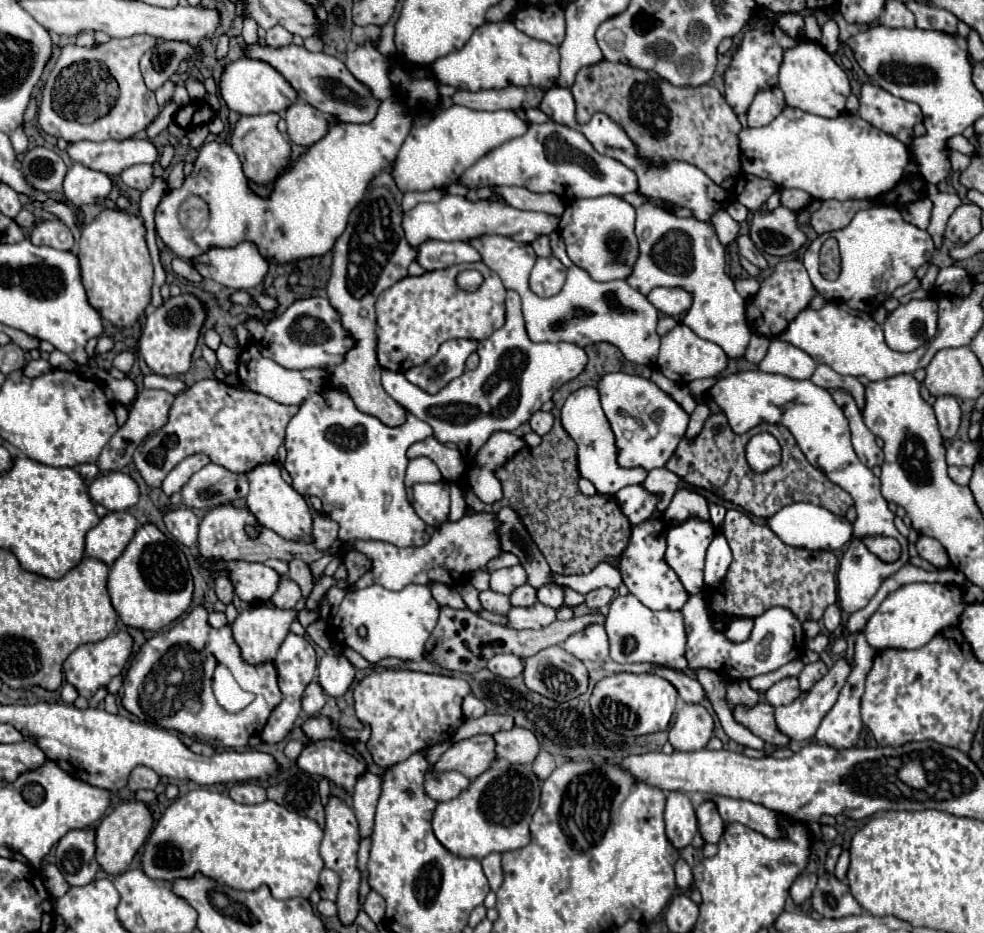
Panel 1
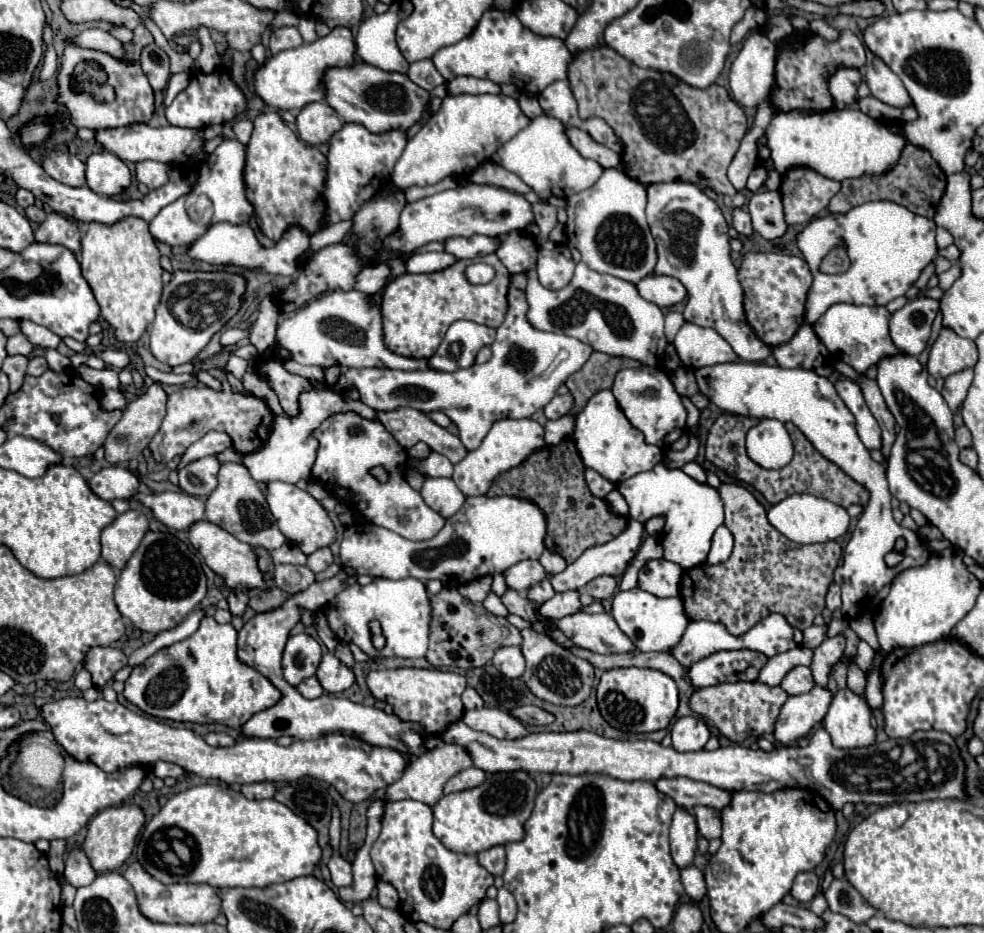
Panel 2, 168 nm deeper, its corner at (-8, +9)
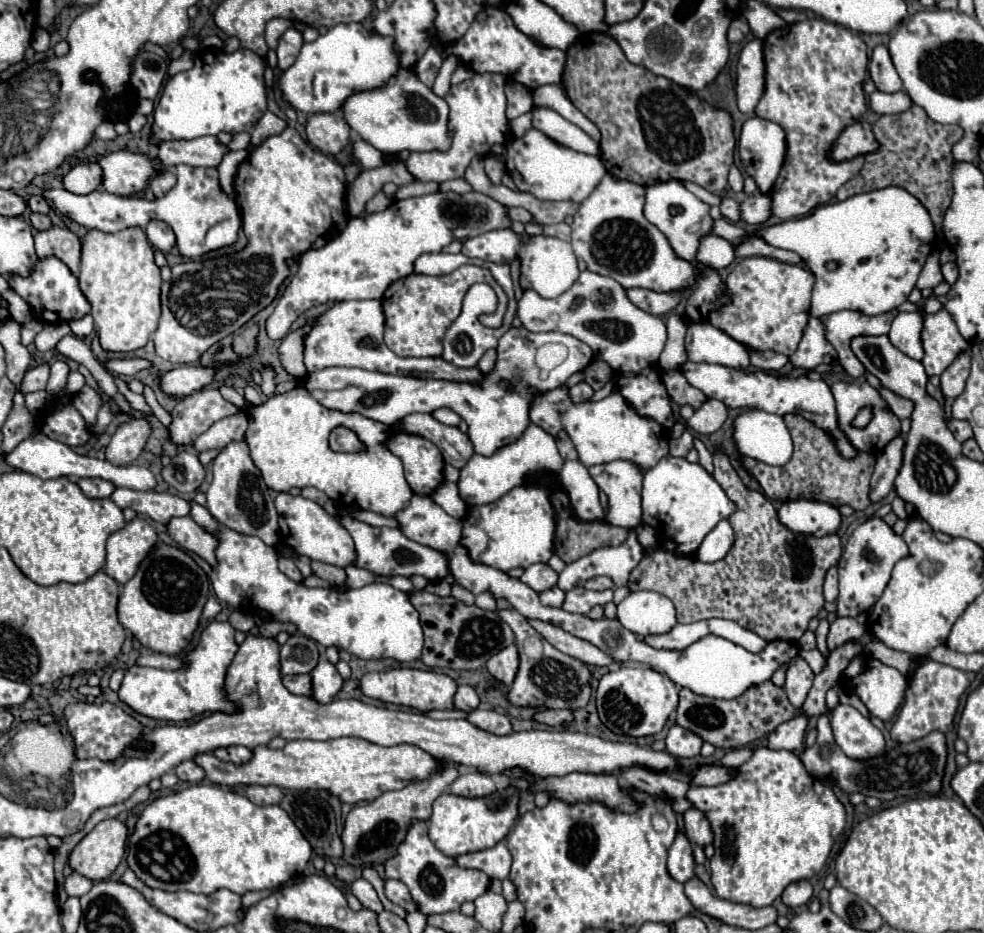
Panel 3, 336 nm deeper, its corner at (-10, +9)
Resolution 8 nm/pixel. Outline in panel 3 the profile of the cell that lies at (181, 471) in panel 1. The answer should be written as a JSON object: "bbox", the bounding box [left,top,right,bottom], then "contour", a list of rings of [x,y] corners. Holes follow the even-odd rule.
{"bbox":[194,410,248,452],"contour":[[[240,410],[238,414],[232,414],[232,416],[226,416],[222,420],[214,422],[204,434],[200,434],[194,440],[194,448],[198,452],[220,450],[232,440],[242,440],[246,434],[246,426],[248,426],[248,414],[244,410]]]}

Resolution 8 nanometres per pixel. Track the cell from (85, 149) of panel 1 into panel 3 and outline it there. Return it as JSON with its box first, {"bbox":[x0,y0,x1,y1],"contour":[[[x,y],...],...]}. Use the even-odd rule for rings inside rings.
{"bbox":[158,136,228,168],"contour":[[[202,136],[186,142],[170,140],[158,146],[158,158],[166,168],[174,168],[178,164],[216,168],[228,152],[228,146],[224,146],[216,136]]]}

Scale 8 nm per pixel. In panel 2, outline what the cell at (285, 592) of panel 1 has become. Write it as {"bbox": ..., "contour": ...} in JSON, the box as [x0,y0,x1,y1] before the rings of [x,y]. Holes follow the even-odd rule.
{"bbox":[274,564,316,594],"contour":[[[280,564],[274,568],[274,584],[288,594],[296,594],[300,590],[306,590],[314,580],[316,580],[314,572],[308,566]]]}

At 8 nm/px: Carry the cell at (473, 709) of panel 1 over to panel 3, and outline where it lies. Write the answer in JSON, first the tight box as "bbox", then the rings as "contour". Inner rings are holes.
{"bbox":[454,686,480,712],"contour":[[[458,686],[456,694],[454,694],[454,708],[470,712],[470,710],[478,708],[478,704],[480,704],[480,700],[472,686]]]}

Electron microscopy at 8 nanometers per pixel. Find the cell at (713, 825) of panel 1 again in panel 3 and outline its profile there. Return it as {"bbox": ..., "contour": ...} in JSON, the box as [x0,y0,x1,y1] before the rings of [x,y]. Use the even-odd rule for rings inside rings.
{"bbox":[684,808,714,846],"contour":[[[690,808],[684,812],[684,834],[692,844],[698,844],[698,846],[712,844],[712,838],[714,838],[706,816],[696,808]]]}

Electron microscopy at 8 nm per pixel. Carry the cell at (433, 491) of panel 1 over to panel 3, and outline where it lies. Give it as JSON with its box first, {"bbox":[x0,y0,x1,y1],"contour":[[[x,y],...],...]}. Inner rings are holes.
{"bbox":[430,482,466,518],"contour":[[[444,482],[440,488],[436,488],[430,496],[436,504],[440,504],[450,516],[454,518],[464,518],[466,514],[466,504],[462,502],[458,494],[458,486],[452,482]]]}

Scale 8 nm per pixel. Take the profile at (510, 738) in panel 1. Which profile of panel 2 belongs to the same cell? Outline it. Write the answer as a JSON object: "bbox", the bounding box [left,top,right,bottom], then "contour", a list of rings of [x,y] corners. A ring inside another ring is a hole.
{"bbox":[462,708,528,740],"contour":[[[480,708],[480,710],[468,710],[462,718],[470,728],[488,732],[496,738],[506,738],[506,740],[516,740],[524,738],[528,730],[524,724],[516,718],[512,718],[508,712],[496,710],[496,708]]]}

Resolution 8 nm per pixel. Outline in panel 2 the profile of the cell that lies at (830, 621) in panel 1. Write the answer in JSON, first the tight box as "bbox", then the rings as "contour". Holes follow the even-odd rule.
{"bbox":[826,584,842,610],"contour":[[[832,584],[828,594],[826,594],[826,608],[828,610],[838,610],[842,606],[842,600],[840,600],[840,586],[838,584]]]}

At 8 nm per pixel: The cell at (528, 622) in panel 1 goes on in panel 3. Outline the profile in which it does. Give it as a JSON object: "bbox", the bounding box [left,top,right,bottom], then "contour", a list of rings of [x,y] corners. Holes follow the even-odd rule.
{"bbox":[564,588,612,614],"contour":[[[574,588],[570,592],[566,592],[566,600],[564,600],[564,610],[566,612],[574,612],[574,614],[588,614],[590,608],[594,608],[596,604],[604,606],[608,602],[612,602],[612,590],[602,590],[602,592],[594,592],[594,590],[586,590],[586,588]]]}

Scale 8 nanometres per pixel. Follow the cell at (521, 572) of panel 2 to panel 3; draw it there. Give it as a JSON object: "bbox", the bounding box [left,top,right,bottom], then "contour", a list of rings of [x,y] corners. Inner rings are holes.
{"bbox":[522,564,558,592],"contour":[[[532,564],[524,570],[522,578],[524,584],[528,584],[532,590],[542,592],[548,588],[554,588],[558,582],[558,574],[548,566],[548,564]]]}

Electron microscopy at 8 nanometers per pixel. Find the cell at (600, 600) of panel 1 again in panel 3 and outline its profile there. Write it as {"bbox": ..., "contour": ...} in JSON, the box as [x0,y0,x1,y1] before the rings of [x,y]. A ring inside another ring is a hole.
{"bbox":[584,576,614,590],"contour":[[[598,576],[598,578],[592,578],[590,582],[586,582],[584,588],[588,588],[588,590],[606,590],[606,588],[614,588],[614,582],[606,576]]]}

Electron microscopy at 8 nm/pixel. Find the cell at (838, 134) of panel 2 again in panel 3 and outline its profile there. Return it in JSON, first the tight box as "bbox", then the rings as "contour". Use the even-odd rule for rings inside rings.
{"bbox":[832,122,878,160],"contour":[[[856,122],[848,126],[832,146],[832,160],[848,160],[858,154],[868,154],[878,148],[878,142],[872,134],[872,126],[868,122]]]}

